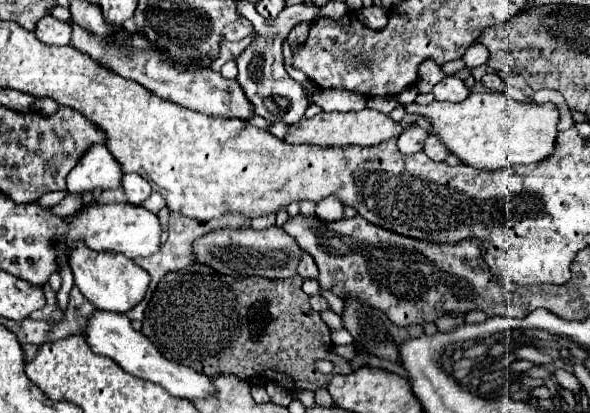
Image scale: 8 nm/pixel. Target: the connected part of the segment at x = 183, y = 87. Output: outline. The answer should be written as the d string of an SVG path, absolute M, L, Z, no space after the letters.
M73 24L73 38L71 38L71 46L75 46L79 52L89 54L93 60L101 62L103 66L111 68L115 74L135 80L139 84L143 84L147 90L151 90L153 94L177 102L185 108L197 110L201 114L207 116L217 116L217 118L241 118L241 120L249 120L255 116L253 112L253 104L247 100L245 92L241 92L241 86L235 80L227 80L223 78L219 72L211 70L211 68L203 68L203 70L189 70L189 72L181 72L179 68L173 68L171 64L161 62L157 56L147 56L147 54L123 54L121 48L123 44L105 40L105 38L97 38L93 34L89 34L87 30L79 28L77 24Z

